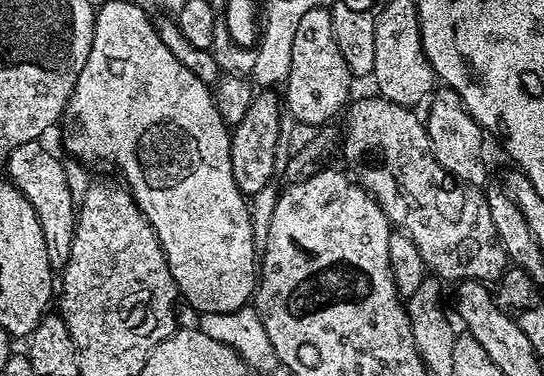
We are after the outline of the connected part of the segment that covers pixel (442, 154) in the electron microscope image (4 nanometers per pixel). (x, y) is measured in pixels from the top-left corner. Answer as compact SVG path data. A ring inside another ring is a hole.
M436 90L430 96L430 103L431 108L428 109L427 115L425 114L425 122L436 161L456 181L467 183L470 187L482 188L483 182L487 179L487 163L483 160L483 139L485 140L483 128L467 112L461 97L453 90Z

